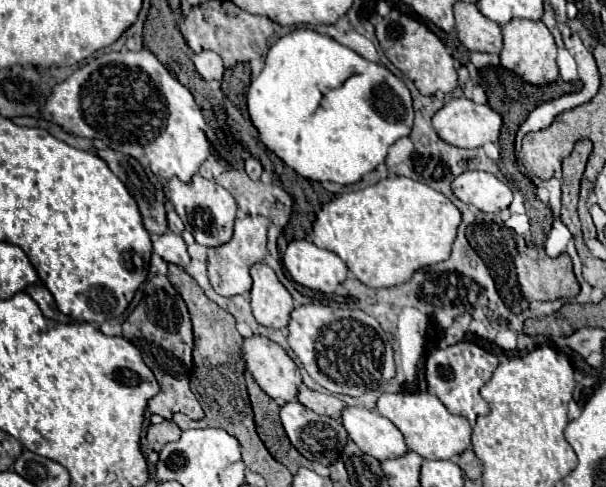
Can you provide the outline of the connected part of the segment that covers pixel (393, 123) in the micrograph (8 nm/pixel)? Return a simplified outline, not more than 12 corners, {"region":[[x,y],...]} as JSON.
{"region":[[315,30],[247,110],[299,176],[355,184],[413,128],[407,86]]}

